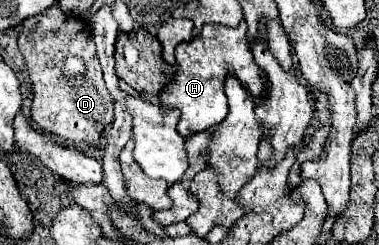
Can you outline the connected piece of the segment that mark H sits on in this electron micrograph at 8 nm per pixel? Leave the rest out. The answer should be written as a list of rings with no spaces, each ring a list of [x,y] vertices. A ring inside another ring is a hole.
[[[172,18],[158,28],[156,36],[162,42],[164,62],[166,64],[178,62],[178,70],[176,70],[172,82],[166,86],[166,90],[160,92],[160,106],[164,110],[178,108],[182,112],[180,130],[182,130],[184,138],[188,138],[196,132],[214,128],[228,116],[228,102],[226,102],[226,94],[224,94],[224,78],[228,72],[234,72],[242,80],[242,84],[255,100],[264,94],[262,70],[258,70],[258,66],[250,54],[246,30],[248,30],[248,24],[244,20],[236,28],[204,26],[202,34],[192,40],[192,22],[190,20]],[[174,48],[176,48],[176,60],[174,60]]]

